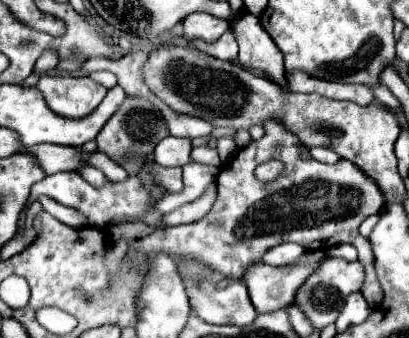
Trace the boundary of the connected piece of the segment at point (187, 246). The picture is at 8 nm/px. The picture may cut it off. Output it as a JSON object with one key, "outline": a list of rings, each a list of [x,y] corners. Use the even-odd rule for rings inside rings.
{"outline":[[[265,120],[265,136],[241,148],[217,174],[217,200],[203,220],[155,230],[151,236],[131,242],[131,246],[147,248],[147,252],[165,250],[175,260],[181,256],[197,258],[213,270],[239,280],[249,264],[261,262],[263,252],[277,244],[301,242],[305,250],[329,250],[335,244],[349,242],[357,248],[358,260],[367,274],[360,292],[369,306],[377,306],[383,300],[383,292],[375,274],[371,244],[359,234],[359,224],[371,214],[381,212],[383,206],[385,198],[365,170],[349,160],[335,164],[317,162],[293,132],[275,120]],[[271,158],[281,160],[285,166],[277,176],[279,180],[257,180],[255,168]]]}

